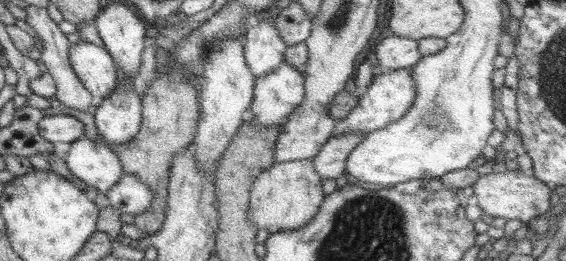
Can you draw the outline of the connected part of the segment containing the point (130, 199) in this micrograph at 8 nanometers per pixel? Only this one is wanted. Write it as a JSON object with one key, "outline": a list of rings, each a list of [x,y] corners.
{"outline":[[[127,174],[122,175],[106,195],[110,206],[134,216],[146,212],[146,208],[150,208],[154,200],[154,193],[146,183]]]}

